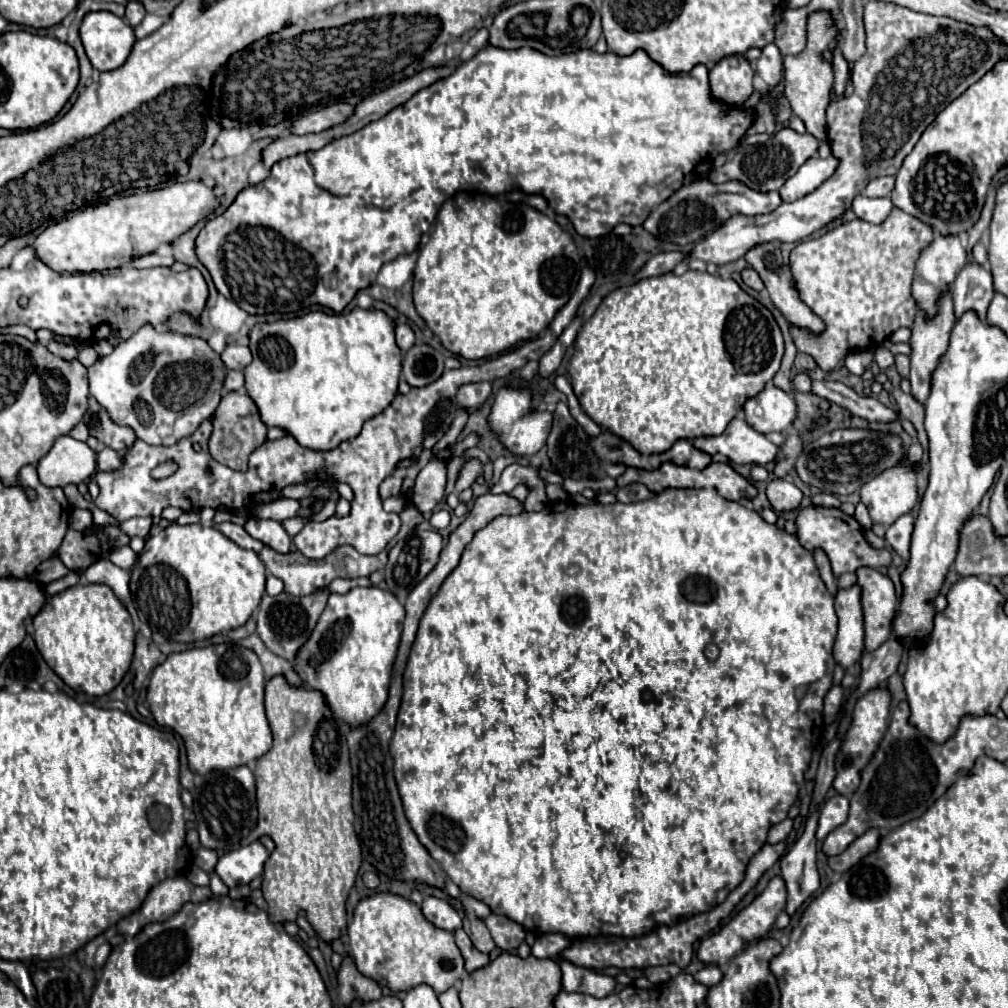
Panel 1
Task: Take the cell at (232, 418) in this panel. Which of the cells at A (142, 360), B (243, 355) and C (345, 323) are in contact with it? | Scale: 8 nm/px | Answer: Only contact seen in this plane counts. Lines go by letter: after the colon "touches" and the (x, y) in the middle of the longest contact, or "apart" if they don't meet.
A: touches (217, 406)
B: apart
C: touches (258, 410)

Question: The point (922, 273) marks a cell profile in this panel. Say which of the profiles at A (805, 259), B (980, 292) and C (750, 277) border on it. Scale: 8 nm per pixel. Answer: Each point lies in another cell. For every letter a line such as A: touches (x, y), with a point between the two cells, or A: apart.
A: touches (914, 268)
B: touches (957, 273)
C: apart

